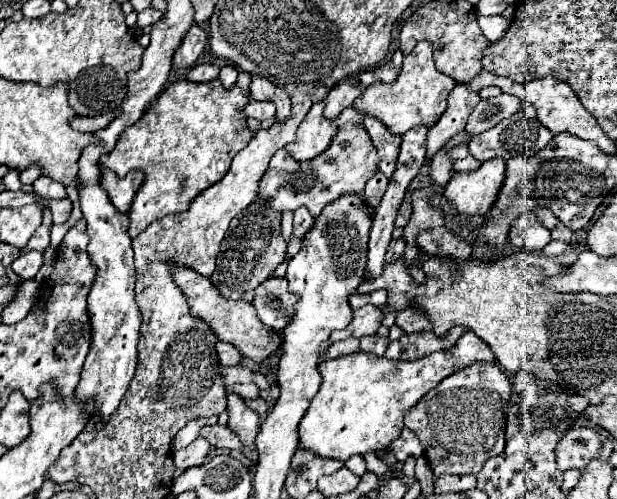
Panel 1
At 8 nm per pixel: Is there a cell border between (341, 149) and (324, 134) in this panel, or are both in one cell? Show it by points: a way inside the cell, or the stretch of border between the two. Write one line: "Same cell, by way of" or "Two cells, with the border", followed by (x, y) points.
Two cells, with the border (284, 148), (295, 161), (310, 161), (324, 153), (332, 145), (336, 134), (344, 126), (348, 124), (362, 126)

